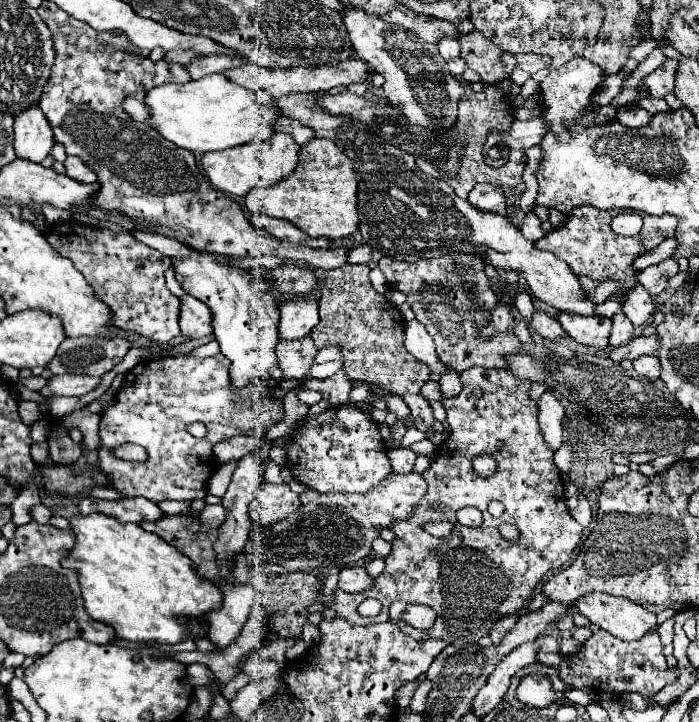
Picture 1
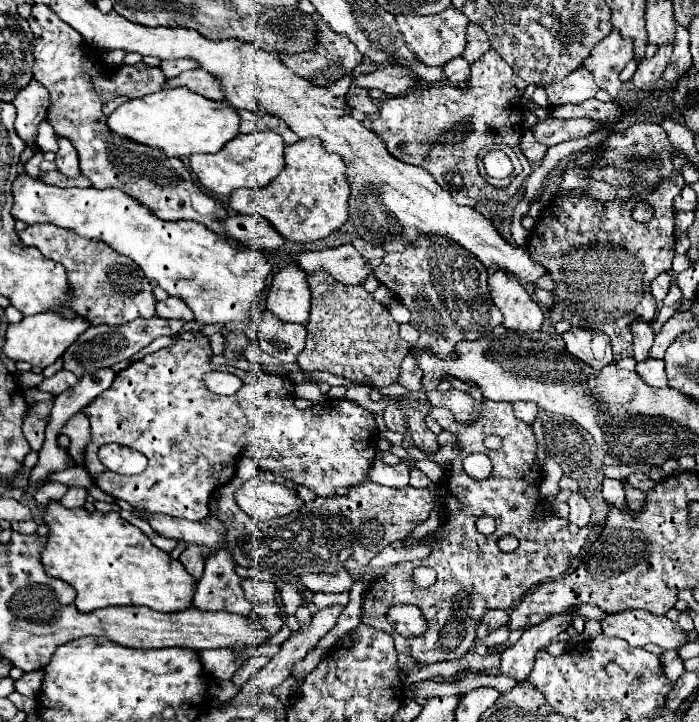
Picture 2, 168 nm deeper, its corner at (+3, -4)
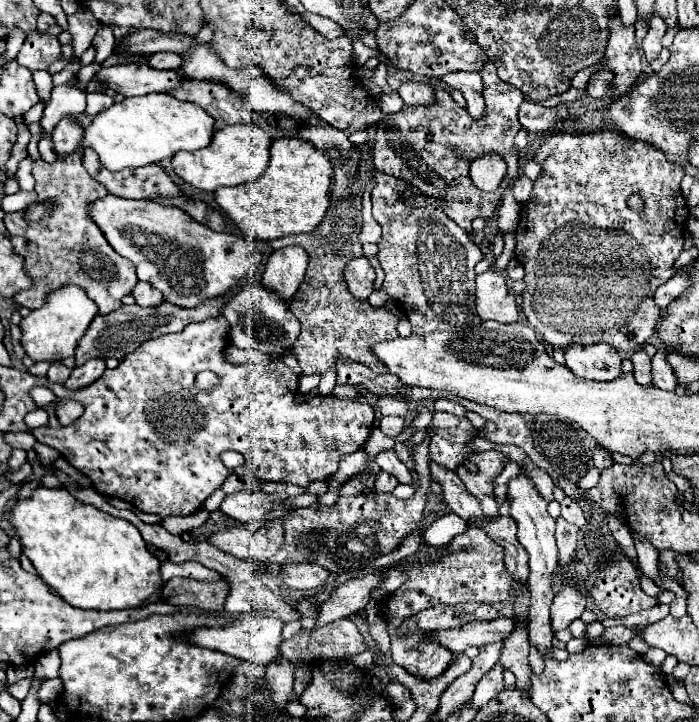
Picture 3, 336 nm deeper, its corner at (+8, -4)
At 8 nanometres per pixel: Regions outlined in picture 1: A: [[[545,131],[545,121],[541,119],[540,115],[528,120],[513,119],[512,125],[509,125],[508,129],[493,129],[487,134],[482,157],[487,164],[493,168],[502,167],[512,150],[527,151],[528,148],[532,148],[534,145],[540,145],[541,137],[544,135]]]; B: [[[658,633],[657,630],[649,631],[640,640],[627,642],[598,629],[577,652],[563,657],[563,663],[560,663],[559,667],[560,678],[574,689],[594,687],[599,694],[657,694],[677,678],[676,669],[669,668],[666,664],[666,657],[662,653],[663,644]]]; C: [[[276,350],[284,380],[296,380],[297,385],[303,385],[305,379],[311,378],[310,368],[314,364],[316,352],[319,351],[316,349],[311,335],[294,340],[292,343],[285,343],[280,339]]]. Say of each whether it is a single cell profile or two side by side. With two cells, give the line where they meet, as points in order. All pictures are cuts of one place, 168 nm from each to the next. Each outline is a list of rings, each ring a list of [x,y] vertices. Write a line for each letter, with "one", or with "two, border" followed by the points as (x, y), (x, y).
A: one
B: one
C: one

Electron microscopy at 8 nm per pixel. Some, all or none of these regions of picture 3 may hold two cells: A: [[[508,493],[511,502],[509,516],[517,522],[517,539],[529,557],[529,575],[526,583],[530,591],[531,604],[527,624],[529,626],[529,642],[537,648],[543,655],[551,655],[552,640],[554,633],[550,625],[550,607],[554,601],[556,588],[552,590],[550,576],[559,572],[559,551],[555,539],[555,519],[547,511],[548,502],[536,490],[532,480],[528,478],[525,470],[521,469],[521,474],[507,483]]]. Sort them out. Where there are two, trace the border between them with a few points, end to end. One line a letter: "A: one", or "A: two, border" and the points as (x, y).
A: one

